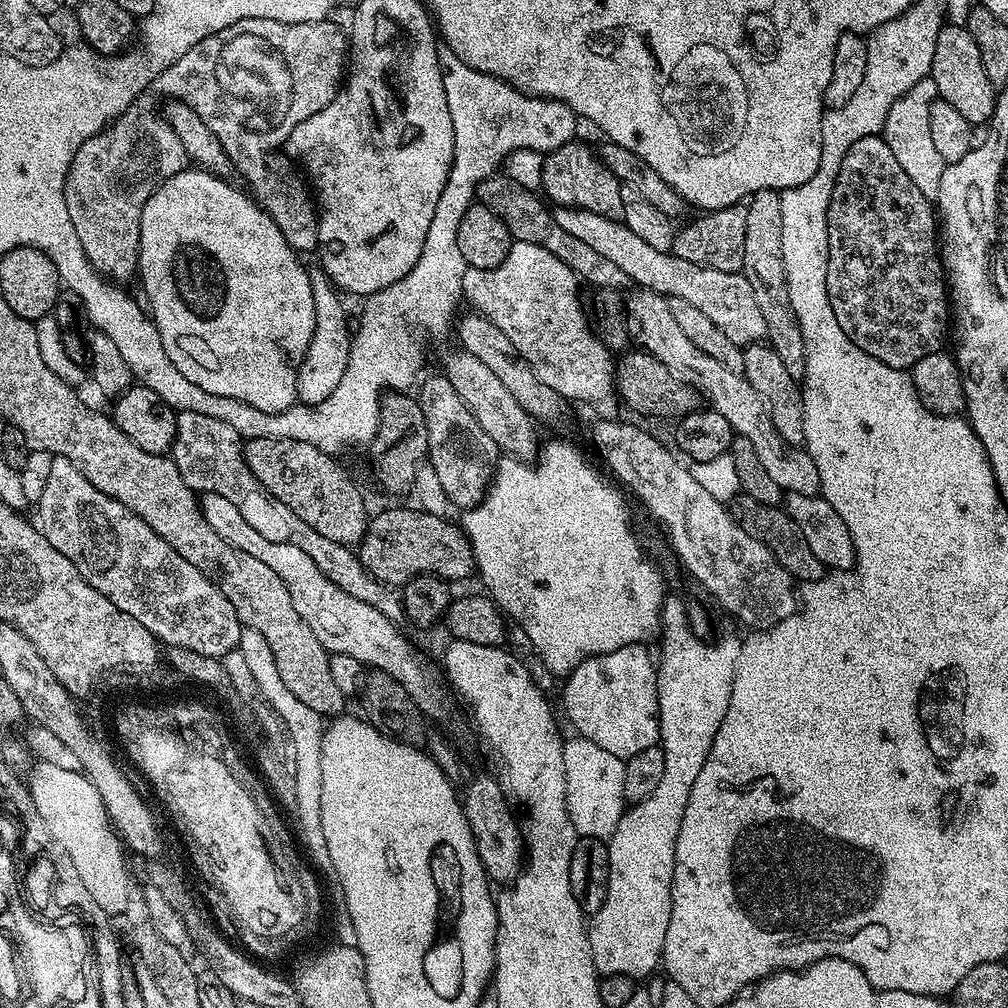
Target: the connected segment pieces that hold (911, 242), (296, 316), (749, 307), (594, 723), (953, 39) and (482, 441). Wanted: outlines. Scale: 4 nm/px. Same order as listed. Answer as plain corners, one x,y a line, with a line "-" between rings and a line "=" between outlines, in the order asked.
883,135
858,138
858,142
854,142
854,146
850,146
850,150
846,150
846,154
840,157
838,178
834,182
834,194
830,194
830,206
826,213
824,290
832,307
832,316
838,322
840,330
848,335
854,346
878,358
878,362
886,366
910,370
918,361
926,358
926,354
934,354
945,347
944,335
947,332
949,335
950,332
950,292
946,287
946,268
938,251
938,216
934,211
933,201
928,200
926,194
922,194
922,190
914,186
914,182
910,182
906,170
902,170
902,165
899,164
898,158
894,158
890,146
886,146
=
185,170
180,173
174,174
170,179
165,180
160,184
159,188
153,193
151,198
146,202
145,209
142,210
142,218
140,219
140,267
138,269
138,280
144,283
144,292
148,295
147,307
150,309
150,318
156,323
156,329
158,334
162,338
162,346
166,346
166,354
168,360
174,362
174,366
178,366
178,370
186,378
190,378
190,382
194,382
194,386
202,386
202,390
206,390
209,394
220,394
222,398
238,398
242,402
246,402
250,406
256,406
258,410
266,410
267,412
281,412
286,410
291,404
297,403
296,399
296,383
298,382
298,370
300,364
304,360
304,356
308,353
308,346
310,344
310,338
314,332
314,294
312,293
312,283
308,277
309,269
303,268
300,265
301,257
294,251
292,247
286,242
286,238
282,234
282,230
275,224
274,221
266,215
260,209
259,204
255,200
249,198
247,195
244,196
235,188
227,179
221,178
211,174
205,170
=
581,208
553,209
553,216
558,226
574,238
581,239
602,258
614,262
614,266
622,266
626,270
629,281
641,289
657,292
660,296
673,296
690,302
690,306
698,306
730,342
741,346
759,344
768,335
766,322
762,319
762,309
754,299
754,290
744,277
743,271
727,272
726,270
710,270
710,266
694,266
694,262
686,262
686,258
678,258
671,252
654,250
654,246
642,242
634,230
630,230
620,220
608,219
604,215
=
631,644
630,646
622,646
618,650
610,650
610,654
602,654
601,656
591,656
590,659
584,660
575,670
568,673
564,684
564,712
568,715
568,720
573,724
575,735
584,736
590,742
594,742
594,746
602,746
602,750
607,750
609,754
614,754
619,760
626,761
634,754
642,754
642,750
657,747
660,739
660,718
656,715
656,669
654,656
647,652
644,644
=
951,24
941,28
934,50
930,80
935,95
954,106
968,124
988,124
996,110
996,101
992,83
990,78
986,78
986,70
982,66
982,54
978,54
978,42
969,34
967,27
=
443,374
426,376
423,377
424,385
422,380
419,385
420,392
418,391
422,418
426,418
426,434
428,435
426,460
434,466
434,474
438,474
438,482
442,482
442,490
446,490
449,502
457,509
467,510
480,503
484,493
488,491
498,463
498,449
494,438
490,438
490,434
486,434
486,430
478,426
474,414
470,414
462,398
458,398
458,392
454,390
454,386
450,386
447,376

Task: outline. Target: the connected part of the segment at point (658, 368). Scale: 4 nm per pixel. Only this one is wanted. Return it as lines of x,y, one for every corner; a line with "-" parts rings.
643,350
628,352
614,364
614,391
625,409
640,416
674,416
681,418
701,407
702,397
689,384
683,384
662,362

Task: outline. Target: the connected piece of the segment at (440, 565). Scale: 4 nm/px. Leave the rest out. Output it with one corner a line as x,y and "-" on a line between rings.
415,506
409,508
388,508
371,517
368,529
358,545
358,555
362,566
375,580
391,586
402,586
410,578
415,576
438,576
441,580
455,582
463,576
473,575
476,572
476,559
472,553
472,547
468,541
468,535
464,533
459,523
451,524
451,519
443,516
434,516
421,512

